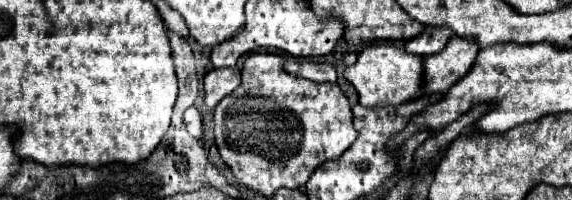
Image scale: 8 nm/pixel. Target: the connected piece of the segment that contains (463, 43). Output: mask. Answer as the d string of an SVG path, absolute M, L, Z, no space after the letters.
M452 36L450 44L438 56L426 56L424 60L424 94L446 92L458 82L474 64L478 54L478 42Z

